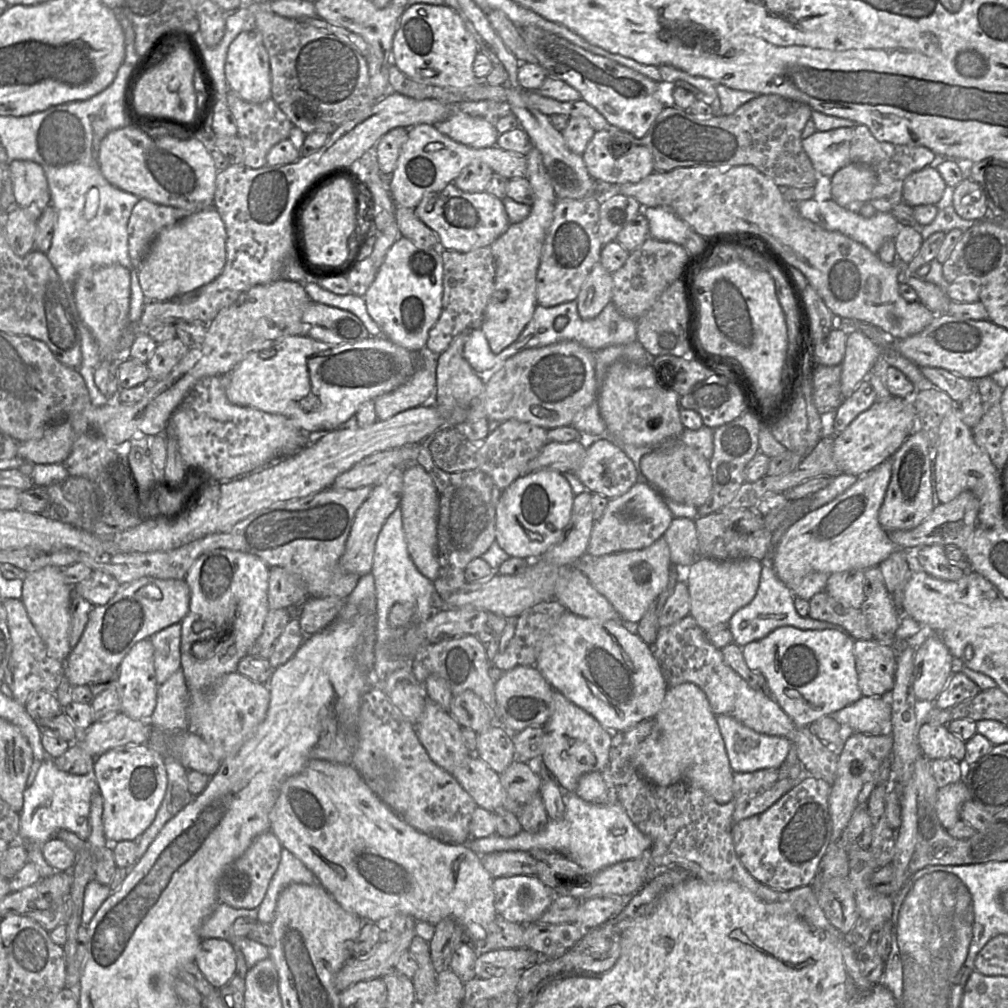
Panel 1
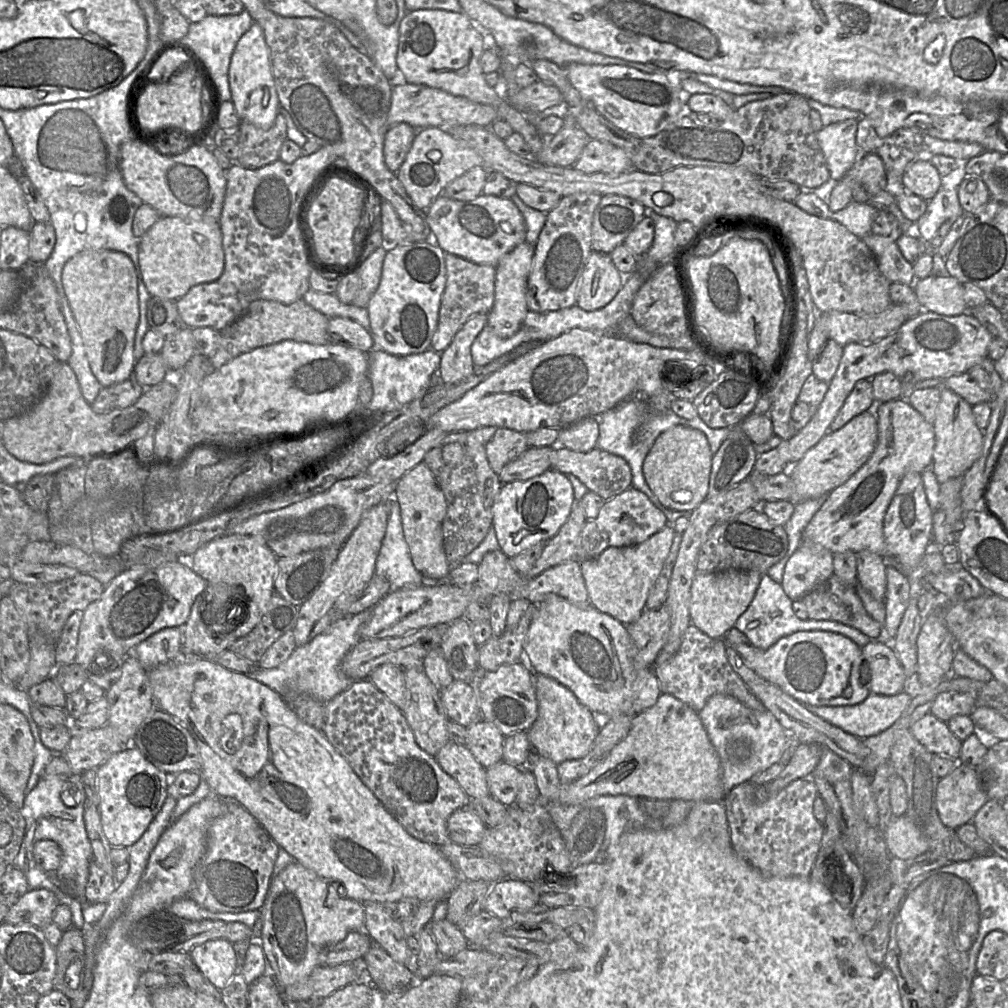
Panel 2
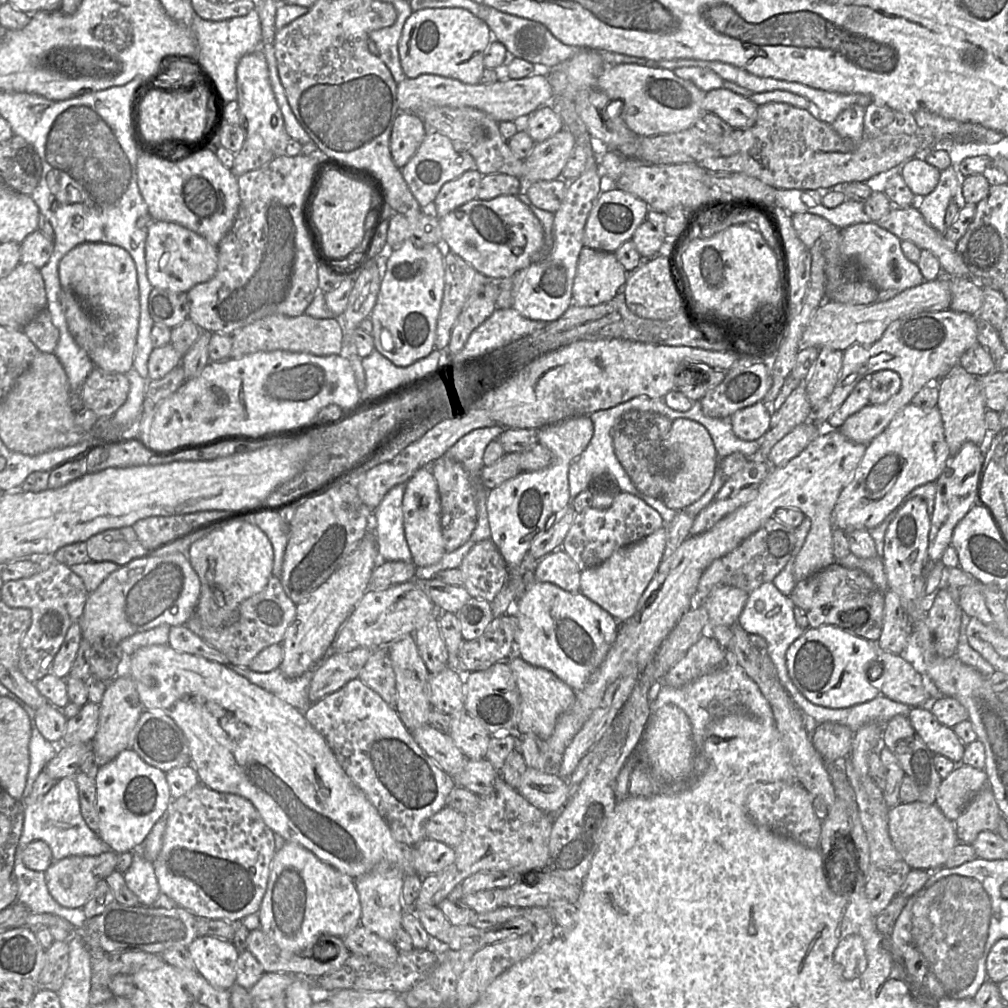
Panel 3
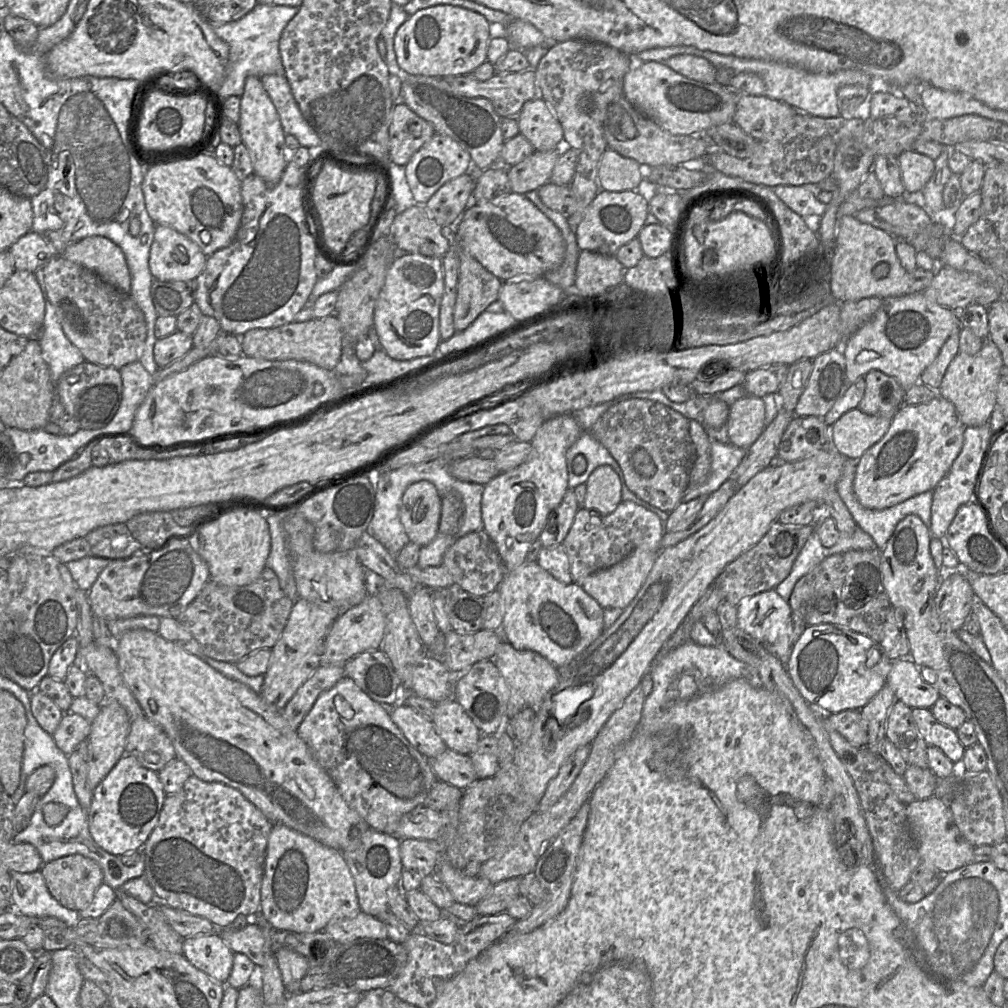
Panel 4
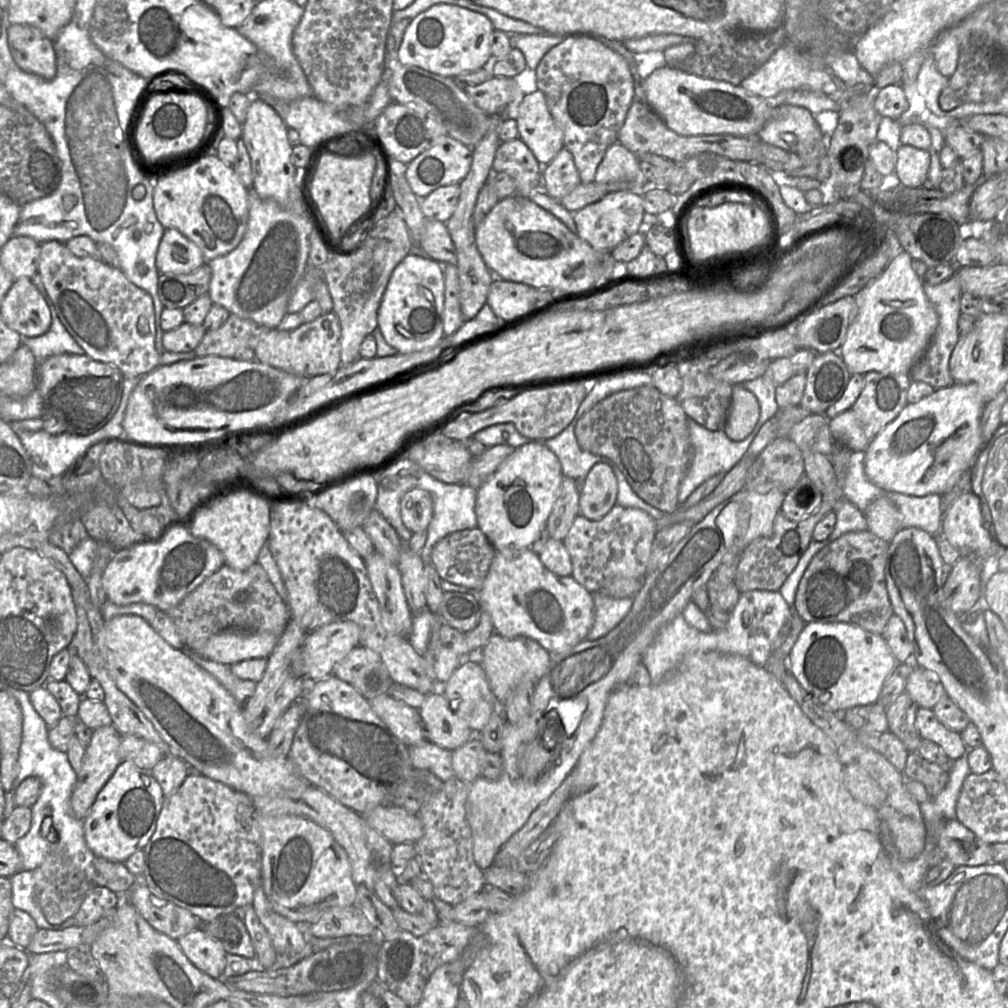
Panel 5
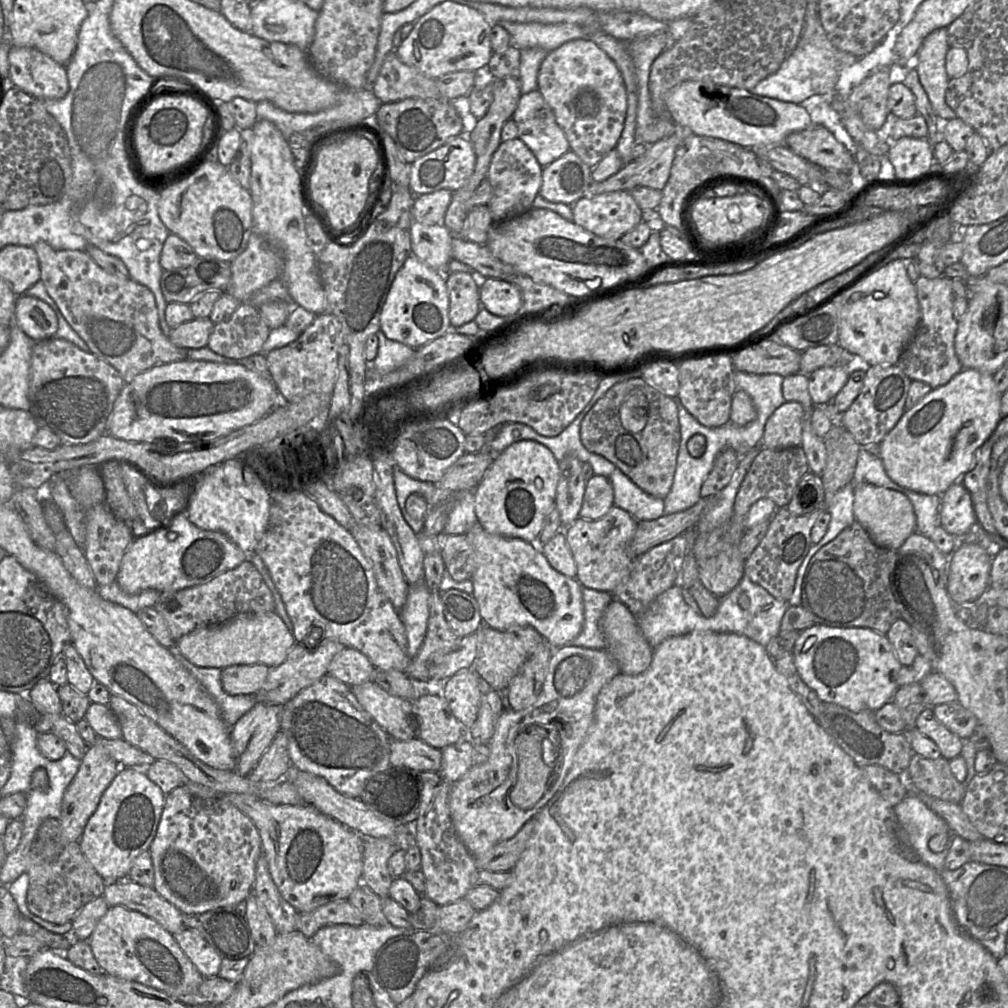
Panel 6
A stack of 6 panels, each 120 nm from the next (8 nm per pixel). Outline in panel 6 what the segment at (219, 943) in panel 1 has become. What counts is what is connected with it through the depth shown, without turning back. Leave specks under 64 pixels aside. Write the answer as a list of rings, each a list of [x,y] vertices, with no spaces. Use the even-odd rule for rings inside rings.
[[[184,928],[180,932],[173,934],[173,936],[204,978],[218,976],[222,957],[199,932]]]

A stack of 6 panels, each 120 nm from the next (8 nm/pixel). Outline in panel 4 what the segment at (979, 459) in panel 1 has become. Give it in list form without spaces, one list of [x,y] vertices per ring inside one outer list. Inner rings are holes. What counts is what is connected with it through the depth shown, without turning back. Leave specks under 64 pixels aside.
[[[990,337],[983,339],[983,347],[976,355],[958,353],[949,365],[937,396],[950,401],[965,427],[988,424],[997,399],[997,388],[1004,364],[999,348]]]

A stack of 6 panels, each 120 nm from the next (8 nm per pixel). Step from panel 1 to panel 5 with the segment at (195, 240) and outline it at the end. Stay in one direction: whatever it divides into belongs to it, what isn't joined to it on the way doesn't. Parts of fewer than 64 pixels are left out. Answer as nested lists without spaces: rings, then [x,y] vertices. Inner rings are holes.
[[[165,229],[156,255],[160,274],[189,274],[205,264],[201,250],[176,229]]]

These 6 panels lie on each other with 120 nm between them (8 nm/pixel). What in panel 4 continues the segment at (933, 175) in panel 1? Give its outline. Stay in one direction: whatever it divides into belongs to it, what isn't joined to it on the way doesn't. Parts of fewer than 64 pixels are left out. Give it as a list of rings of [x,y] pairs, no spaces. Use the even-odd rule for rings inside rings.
[[[914,150],[901,153],[898,162],[906,193],[921,192],[935,170],[934,160]]]

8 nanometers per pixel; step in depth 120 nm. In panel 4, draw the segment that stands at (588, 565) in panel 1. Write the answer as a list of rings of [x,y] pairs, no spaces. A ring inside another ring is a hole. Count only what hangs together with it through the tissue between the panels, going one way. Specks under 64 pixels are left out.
[[[637,548],[615,565],[587,576],[581,587],[603,609],[625,609],[643,585],[658,552]]]

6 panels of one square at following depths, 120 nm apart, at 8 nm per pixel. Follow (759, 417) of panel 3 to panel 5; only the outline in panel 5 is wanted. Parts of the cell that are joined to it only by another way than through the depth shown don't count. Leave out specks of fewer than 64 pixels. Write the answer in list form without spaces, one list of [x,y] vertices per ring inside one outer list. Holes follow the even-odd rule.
[[[741,384],[732,386],[731,402],[723,431],[727,437],[739,442],[748,437],[760,417],[756,397]]]

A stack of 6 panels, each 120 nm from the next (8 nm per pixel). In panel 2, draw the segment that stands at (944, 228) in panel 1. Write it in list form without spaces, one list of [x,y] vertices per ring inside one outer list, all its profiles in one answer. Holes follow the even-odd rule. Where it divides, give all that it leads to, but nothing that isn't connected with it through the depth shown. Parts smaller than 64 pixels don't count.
[[[955,159],[957,167],[949,175],[941,178],[941,186],[936,195],[927,201],[924,214],[918,219],[913,232],[923,242],[933,239],[938,229],[948,220],[956,220],[965,214],[958,199],[958,188],[966,176],[963,159]]]

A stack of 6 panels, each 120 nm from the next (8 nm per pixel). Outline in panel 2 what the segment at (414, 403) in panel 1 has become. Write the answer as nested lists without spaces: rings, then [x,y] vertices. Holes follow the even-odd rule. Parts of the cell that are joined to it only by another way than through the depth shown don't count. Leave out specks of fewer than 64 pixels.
[[[373,348],[367,353],[367,376],[372,384],[373,395],[366,409],[389,414],[424,395],[431,389],[432,377],[440,365],[440,354],[429,348],[418,354],[395,356]]]

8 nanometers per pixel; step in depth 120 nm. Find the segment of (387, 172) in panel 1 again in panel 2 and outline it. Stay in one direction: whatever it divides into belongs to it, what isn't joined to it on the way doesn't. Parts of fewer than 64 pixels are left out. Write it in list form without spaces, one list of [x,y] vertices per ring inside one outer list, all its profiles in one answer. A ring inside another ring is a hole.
[[[406,122],[392,125],[384,137],[383,154],[385,164],[396,173],[409,152],[417,130]]]

